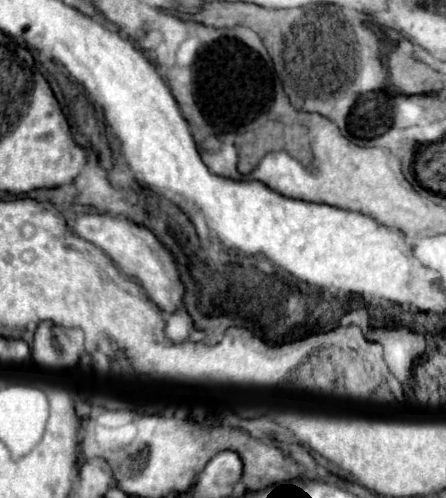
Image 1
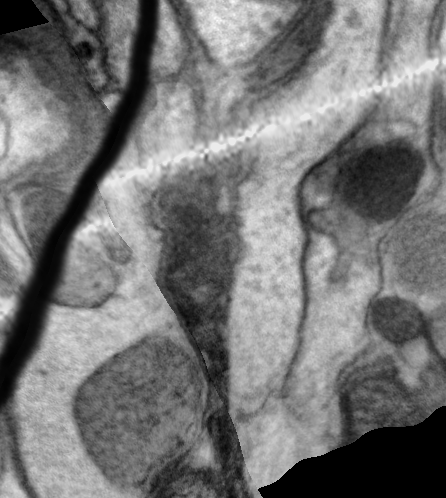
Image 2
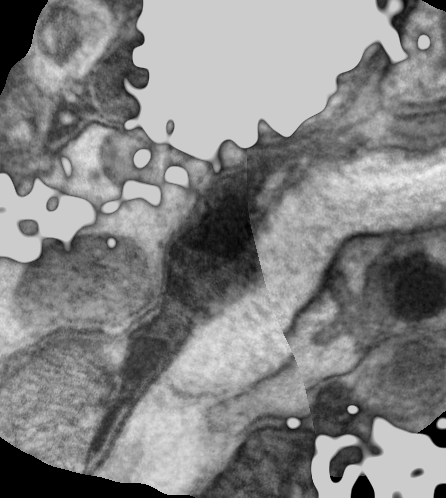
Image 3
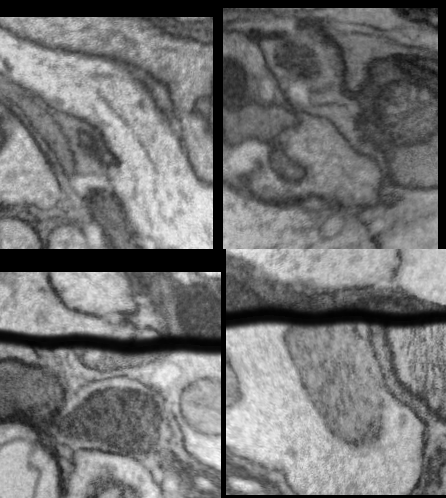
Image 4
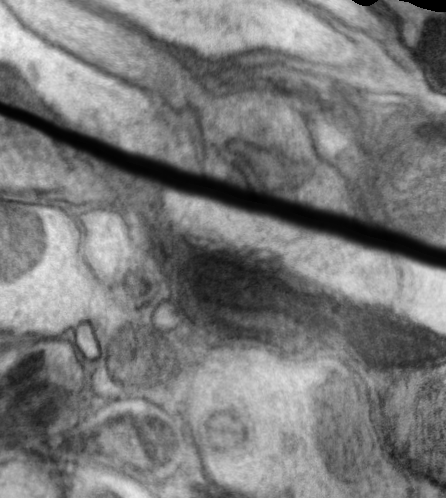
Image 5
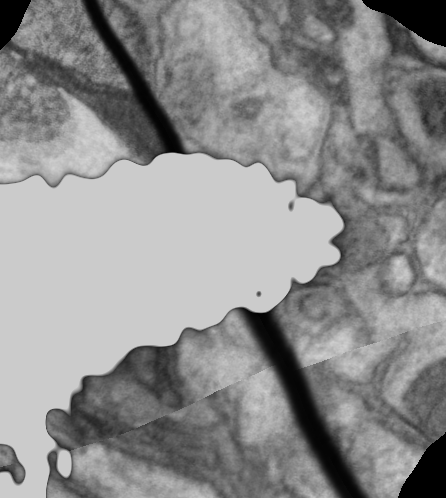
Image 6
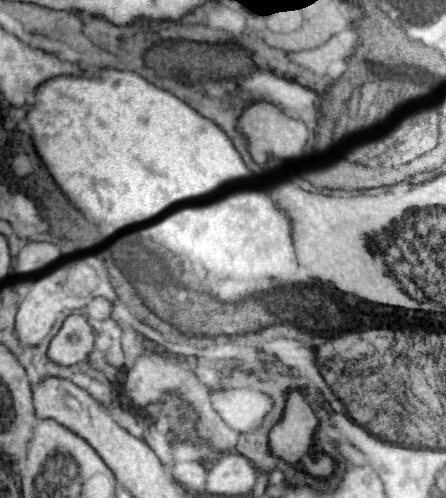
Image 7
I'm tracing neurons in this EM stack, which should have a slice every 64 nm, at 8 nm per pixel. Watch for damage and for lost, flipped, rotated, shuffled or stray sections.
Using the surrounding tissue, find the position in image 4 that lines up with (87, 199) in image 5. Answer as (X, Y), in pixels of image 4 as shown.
(51, 215)

